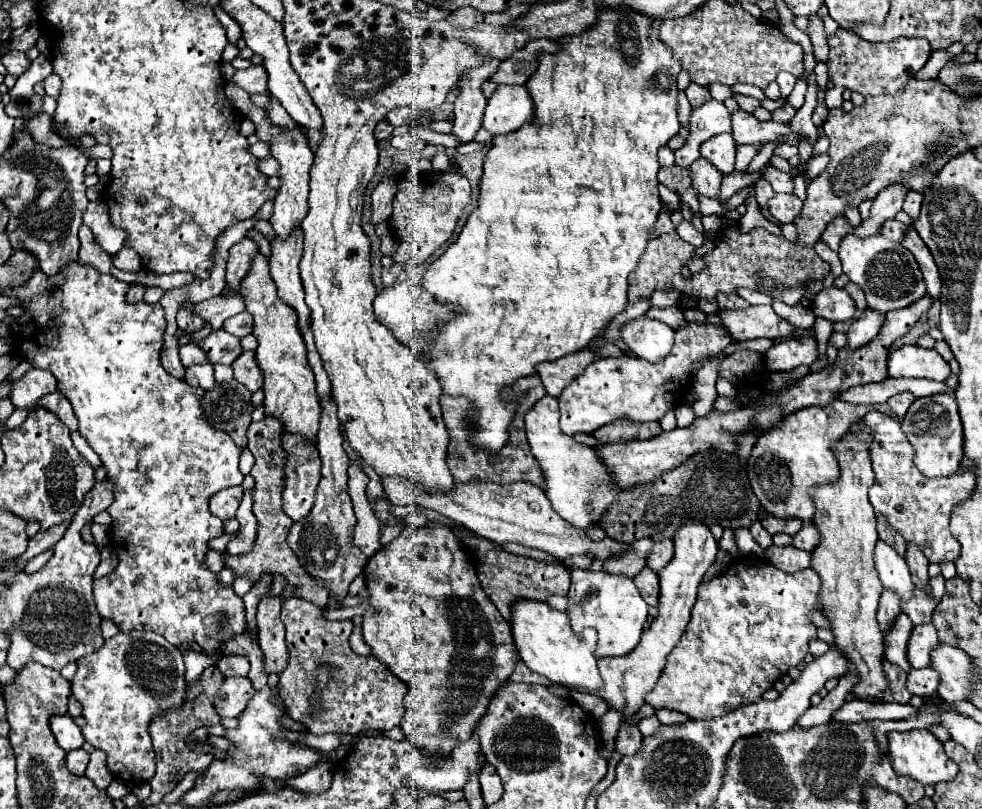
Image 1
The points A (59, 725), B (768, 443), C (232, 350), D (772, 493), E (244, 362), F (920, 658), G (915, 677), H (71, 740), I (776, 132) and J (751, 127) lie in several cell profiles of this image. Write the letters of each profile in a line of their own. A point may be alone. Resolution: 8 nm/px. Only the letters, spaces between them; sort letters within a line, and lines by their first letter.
A H
B D
C
E
F
G
I J

